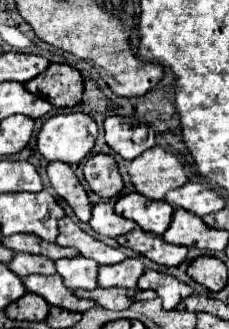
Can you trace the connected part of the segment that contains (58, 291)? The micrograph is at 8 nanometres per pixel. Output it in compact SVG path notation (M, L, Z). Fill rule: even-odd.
M52 274L52 276L28 276L22 280L24 288L28 292L34 292L38 296L42 296L46 302L50 302L50 306L60 306L64 310L70 312L86 312L88 308L96 306L94 300L84 300L84 298L76 298L72 294L72 290L68 290L62 282L60 274Z

